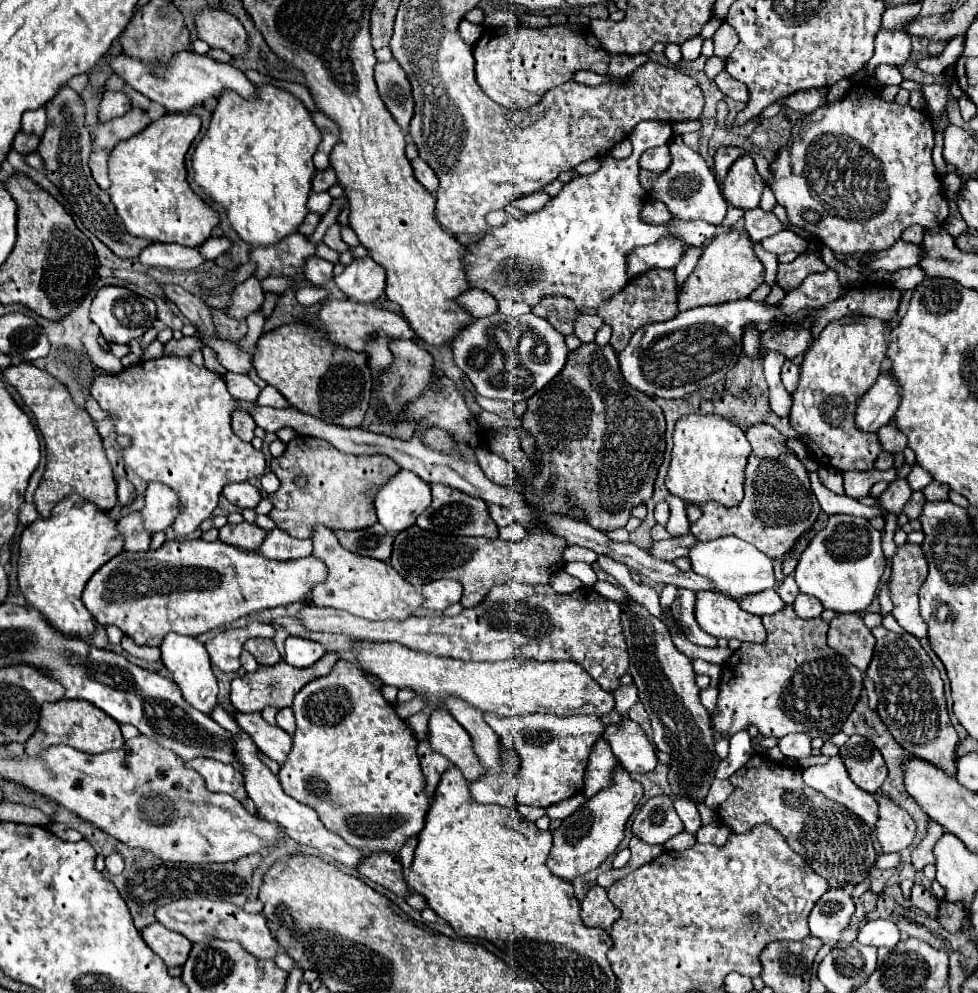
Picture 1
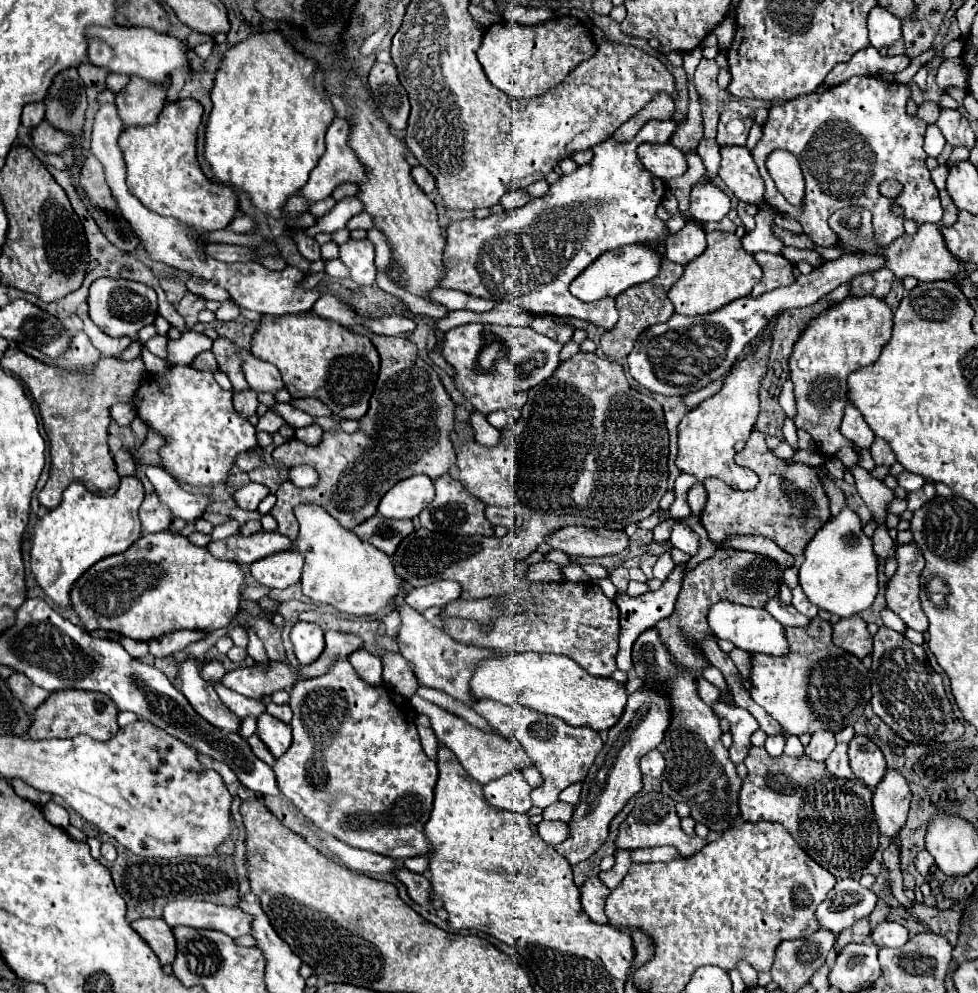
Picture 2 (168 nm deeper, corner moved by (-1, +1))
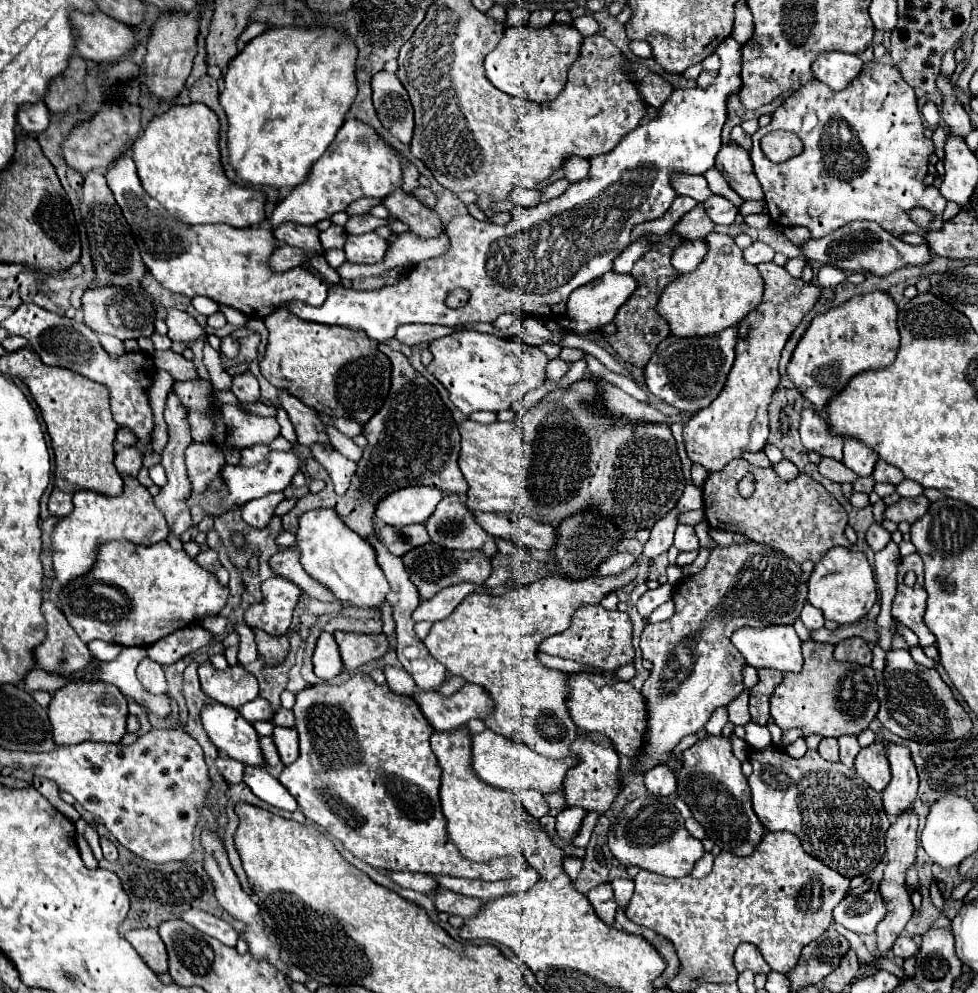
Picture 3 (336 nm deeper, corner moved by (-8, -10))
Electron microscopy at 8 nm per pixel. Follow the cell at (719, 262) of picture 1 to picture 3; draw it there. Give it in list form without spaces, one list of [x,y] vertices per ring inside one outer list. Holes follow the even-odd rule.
[[[709,233],[709,251],[693,273],[673,279],[659,297],[657,313],[669,323],[673,337],[705,337],[739,325],[763,297],[763,279],[755,265],[745,263],[741,249],[729,235]]]

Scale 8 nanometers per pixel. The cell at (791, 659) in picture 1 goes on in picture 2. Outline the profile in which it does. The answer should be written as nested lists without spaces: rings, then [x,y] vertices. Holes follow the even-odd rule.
[[[818,616],[810,620],[810,626],[786,626],[784,634],[790,646],[786,656],[752,654],[752,684],[748,688],[752,700],[778,720],[786,734],[802,736],[818,730],[830,730],[836,734],[842,728],[852,726],[870,702],[870,682],[862,662],[834,646],[830,622]]]

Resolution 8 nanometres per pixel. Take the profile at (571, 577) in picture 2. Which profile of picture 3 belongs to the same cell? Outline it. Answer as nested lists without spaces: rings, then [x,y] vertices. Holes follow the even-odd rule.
[[[613,553],[599,569],[597,569],[597,577],[599,575],[615,575],[615,573],[619,573],[619,571],[623,571],[623,569],[629,569],[629,565],[633,565],[635,563],[635,557],[631,555],[631,553]]]

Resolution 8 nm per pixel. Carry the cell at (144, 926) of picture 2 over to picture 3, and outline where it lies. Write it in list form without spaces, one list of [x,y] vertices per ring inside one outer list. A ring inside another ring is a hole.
[[[133,929],[125,935],[125,939],[133,945],[149,969],[155,973],[167,971],[167,951],[157,929]]]

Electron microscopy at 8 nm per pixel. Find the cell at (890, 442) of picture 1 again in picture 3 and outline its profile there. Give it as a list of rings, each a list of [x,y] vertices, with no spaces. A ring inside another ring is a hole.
[[[881,459],[875,463],[875,471],[873,471],[871,477],[875,481],[879,481],[879,483],[893,483],[893,485],[897,485],[897,483],[901,483],[905,479],[901,469],[897,469],[897,467],[881,461]]]

